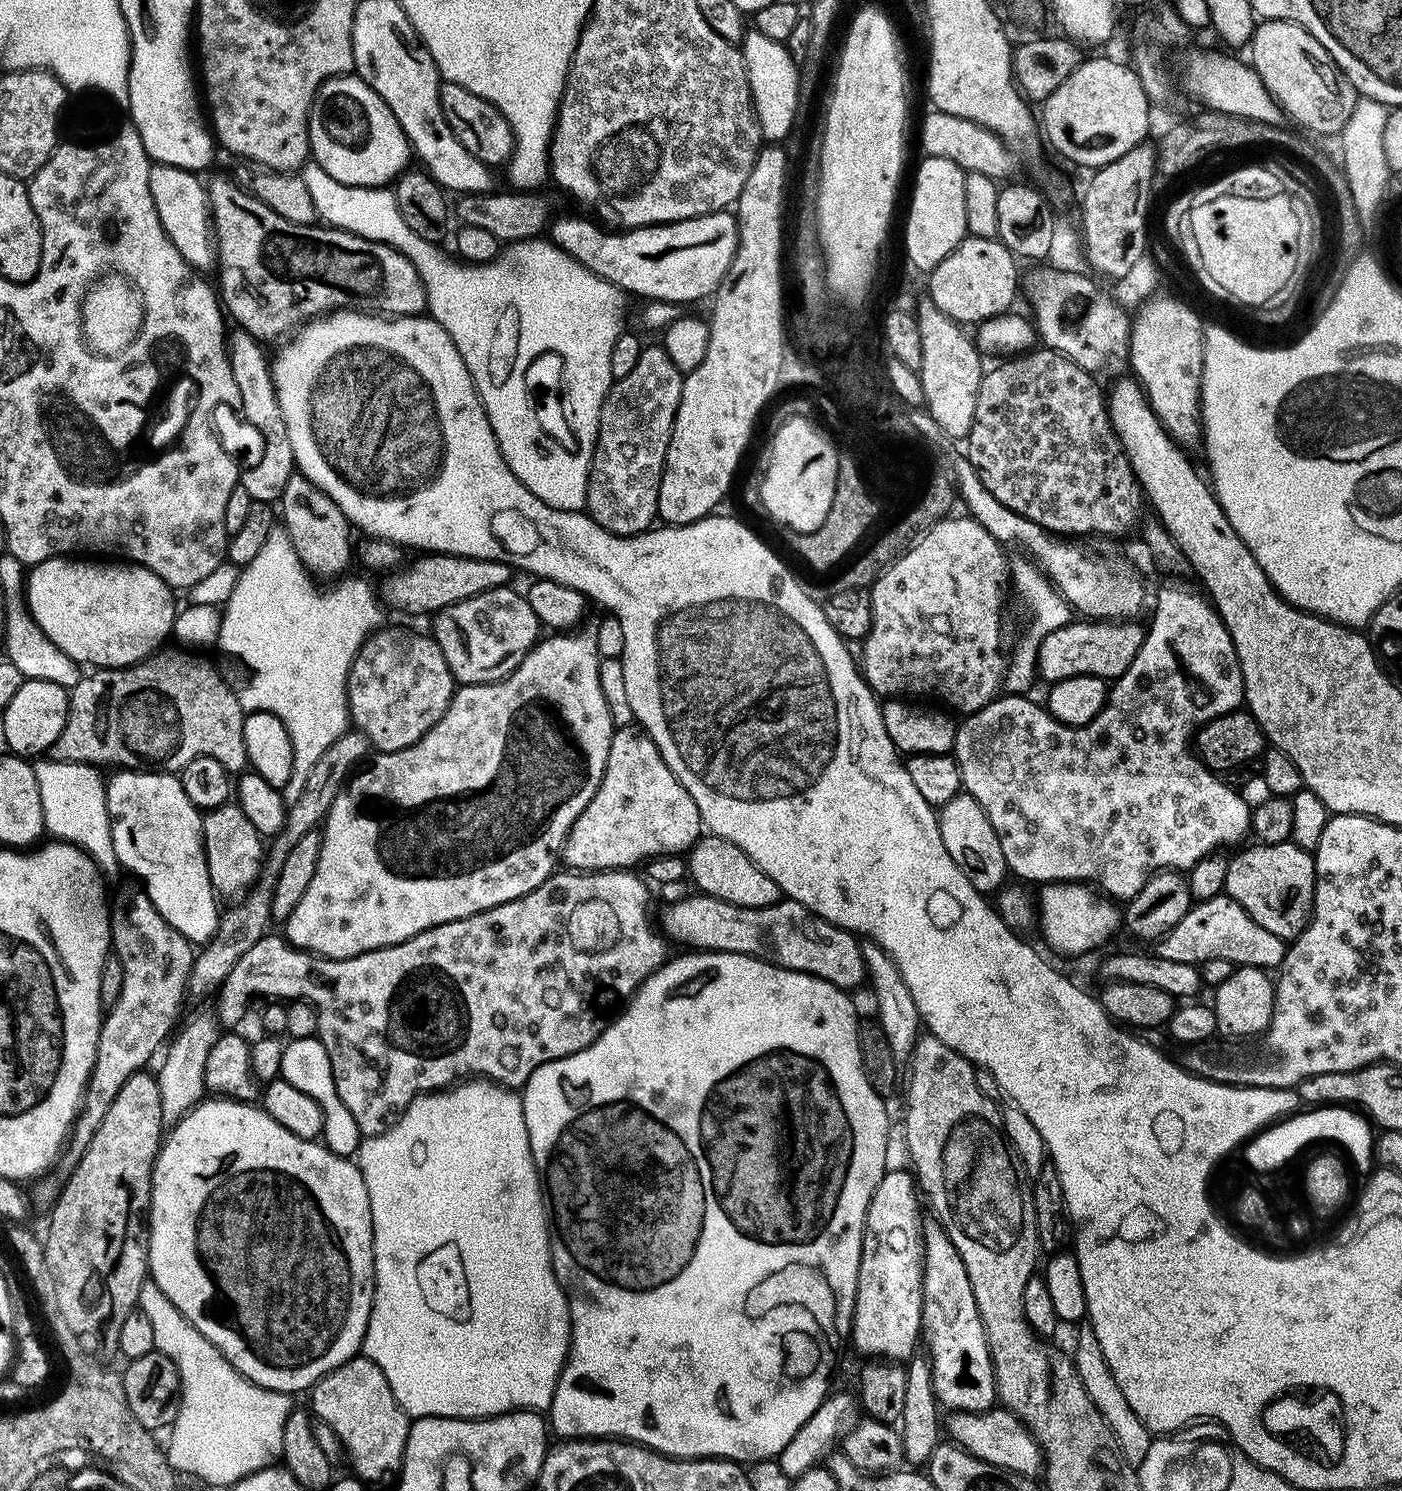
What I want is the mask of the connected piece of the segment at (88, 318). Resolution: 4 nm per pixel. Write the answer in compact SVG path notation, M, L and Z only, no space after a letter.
M119 273L99 277L84 297L81 308L84 341L89 351L97 356L120 356L136 340L143 319L143 300L131 281Z

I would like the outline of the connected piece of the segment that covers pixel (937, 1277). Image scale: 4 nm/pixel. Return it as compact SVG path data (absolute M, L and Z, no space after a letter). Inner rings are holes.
M935 1222L925 1223L924 1234L924 1309L922 1340L928 1343L932 1367L933 1394L952 1412L986 1412L997 1403L996 1375L986 1342L986 1330L970 1290L970 1278L954 1242Z

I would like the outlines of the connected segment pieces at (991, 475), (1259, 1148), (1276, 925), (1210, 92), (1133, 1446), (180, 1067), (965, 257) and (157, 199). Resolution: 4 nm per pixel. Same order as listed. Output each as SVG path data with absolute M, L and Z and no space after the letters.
M1043 346L1003 362L984 373L978 386L978 406L974 406L974 426L966 438L968 461L976 467L986 490L1014 514L1022 514L1022 518L1030 518L1030 522L1064 538L1124 536L1136 527L1137 531L1144 508L1146 512L1146 497L1114 430L1106 392L1096 385L1097 377Z
M1320 1106L1306 1110L1308 1112L1302 1114L1302 1112L1296 1115L1287 1117L1286 1119L1277 1121L1275 1124L1269 1125L1268 1128L1258 1132L1256 1136L1249 1141L1246 1150L1246 1162L1255 1171L1263 1171L1265 1168L1278 1167L1280 1161L1284 1161L1285 1157L1289 1157L1296 1154L1297 1150L1301 1146L1306 1146L1306 1142L1314 1141L1333 1141L1345 1150L1345 1153L1350 1154L1355 1164L1362 1170L1366 1169L1369 1164L1371 1167L1372 1159L1374 1156L1374 1132L1371 1123L1357 1111L1350 1109L1346 1106Z
M1256 842L1253 845L1253 848L1241 847L1239 849L1241 852L1229 859L1224 892L1230 898L1234 898L1234 902L1238 902L1238 906L1242 906L1242 910L1246 910L1246 914L1250 914L1254 922L1258 922L1258 926L1270 930L1270 934L1278 934L1278 938L1282 938L1285 942L1291 942L1307 928L1308 917L1312 914L1316 889L1316 857L1309 849L1299 848L1297 844L1291 842L1287 844Z
M1196 52L1184 60L1180 68L1180 80L1184 88L1196 100L1201 100L1207 109L1257 120L1263 124L1285 123L1286 117L1278 102L1266 90L1262 78L1252 69L1251 63L1223 56L1220 52Z
M1084 1326L1084 1329L1076 1336L1074 1363L1078 1370L1078 1378L1082 1378L1082 1384L1086 1386L1086 1394L1090 1394L1090 1398L1094 1402L1094 1406L1098 1406L1102 1418L1106 1418L1110 1430L1114 1430L1114 1434L1118 1438L1118 1446L1122 1450L1126 1462L1130 1462L1132 1468L1139 1469L1142 1458L1146 1458L1146 1450L1150 1450L1152 1445L1153 1433L1149 1432L1142 1422L1142 1418L1138 1418L1138 1414L1134 1414L1134 1410L1130 1410L1130 1402L1126 1402L1126 1398L1122 1395L1122 1386L1118 1386L1118 1382L1114 1382L1114 1374L1110 1374L1106 1354L1102 1354L1102 1346L1098 1346L1098 1338L1090 1326Z
M192 1016L188 1021L179 1025L178 1031L167 1045L163 1053L164 1061L160 1064L160 1072L155 1073L158 1082L158 1094L162 1100L161 1120L165 1125L171 1126L177 1120L196 1107L205 1099L204 1070L206 1068L207 1055L210 1054L218 1037L217 1023L206 1016Z
M965 236L959 246L934 270L927 273L927 299L955 320L961 326L979 326L984 321L994 319L1007 313L1013 306L1012 299L1018 296L1018 276L1016 280L1017 257L1002 243L999 238L982 238L981 236Z
M152 164L150 170L150 198L154 198L154 210L162 222L162 230L174 242L178 254L186 258L190 267L197 270L212 268L216 262L216 246L212 231L212 214L208 206L208 193L201 177L185 168L165 164Z

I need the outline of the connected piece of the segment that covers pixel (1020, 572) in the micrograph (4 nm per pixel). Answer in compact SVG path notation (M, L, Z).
M1023 558L1011 565L1010 568L1010 584L1020 595L1022 603L1028 607L1028 612L1032 615L1032 625L1024 632L1024 637L1016 644L1016 649L1011 649L1010 659L1006 664L1004 673L1003 687L1012 694L1024 694L1029 690L1028 687L1032 684L1032 679L1037 679L1038 673L1036 670L1036 655L1040 649L1040 643L1046 638L1046 634L1050 634L1055 628L1060 628L1062 625L1069 623L1070 609L1066 601L1060 598L1060 593L1048 583L1047 576L1032 563L1031 559Z

